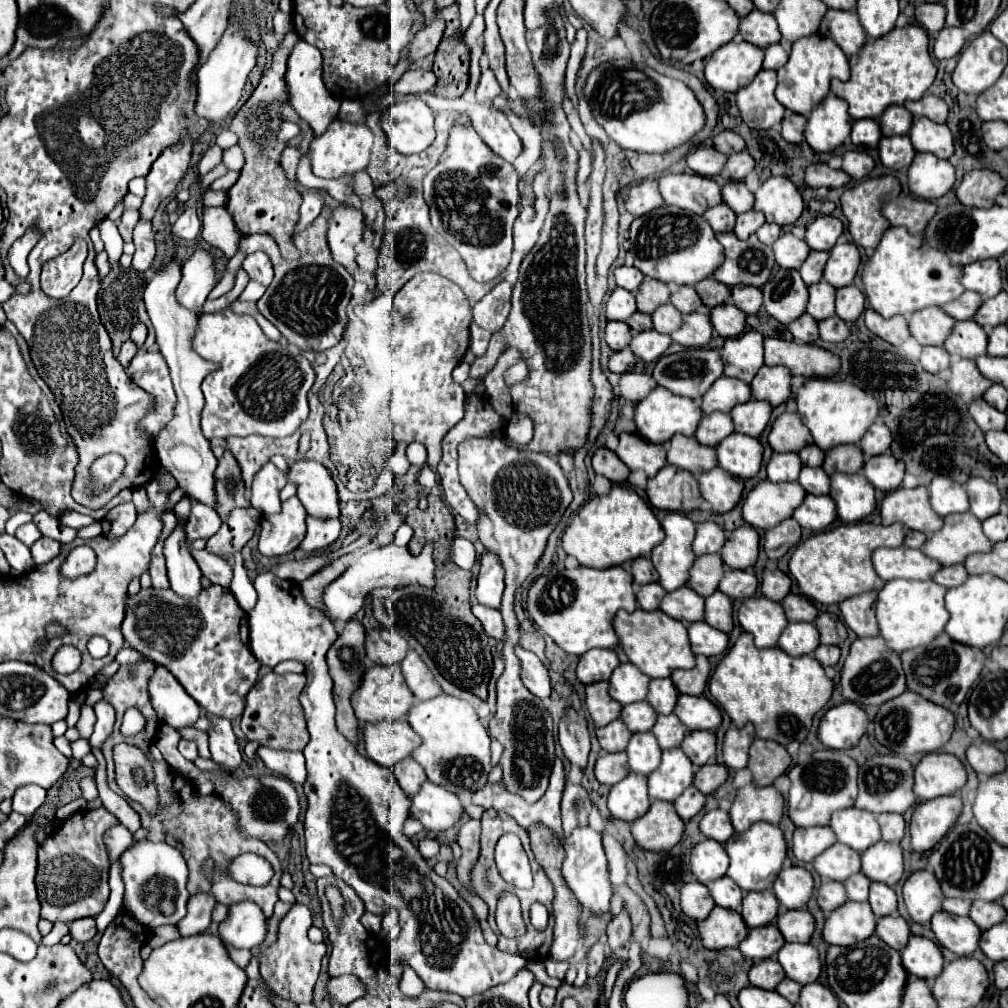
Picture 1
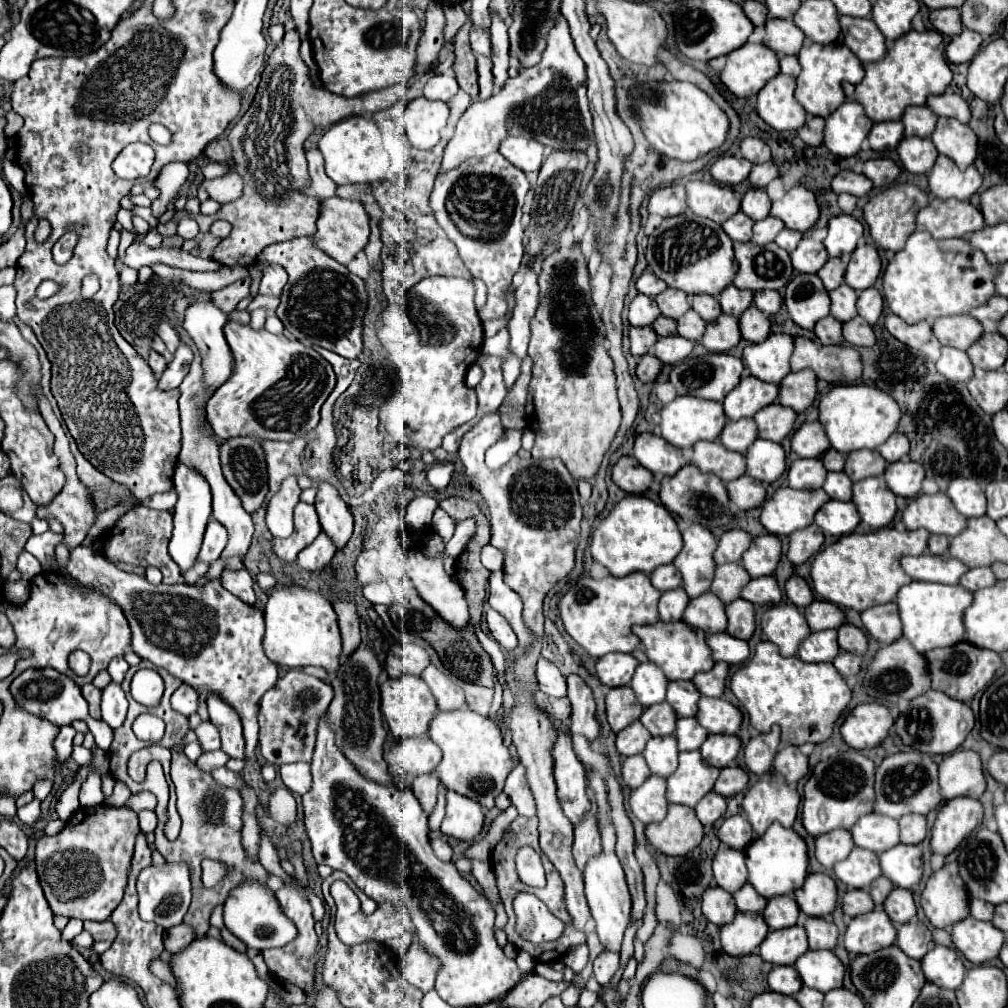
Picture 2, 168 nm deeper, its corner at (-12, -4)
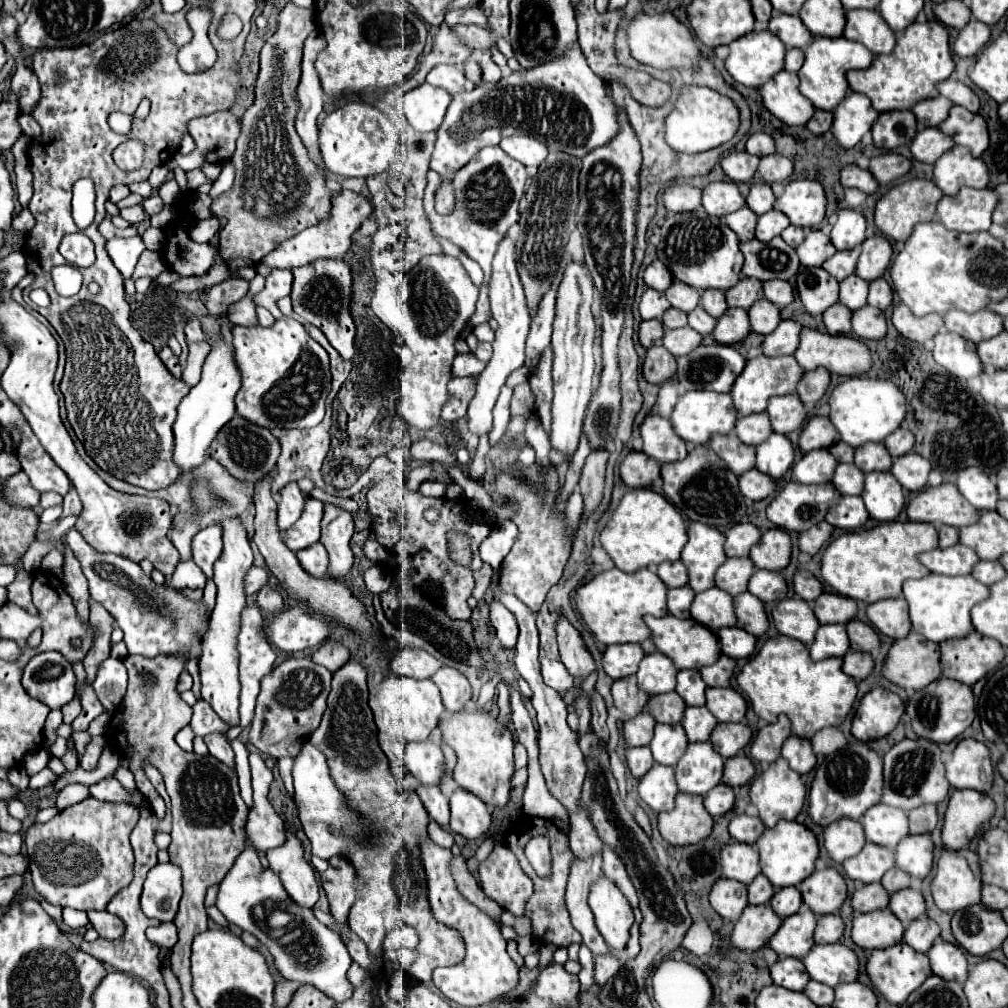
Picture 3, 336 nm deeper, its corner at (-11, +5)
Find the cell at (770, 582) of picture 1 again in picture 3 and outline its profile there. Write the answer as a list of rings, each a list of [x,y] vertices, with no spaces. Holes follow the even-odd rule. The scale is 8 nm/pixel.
[[[797,571],[797,573],[793,575],[793,589],[795,589],[795,593],[797,593],[801,599],[805,599],[807,603],[815,601],[815,599],[823,593],[821,583],[819,583],[809,571]]]

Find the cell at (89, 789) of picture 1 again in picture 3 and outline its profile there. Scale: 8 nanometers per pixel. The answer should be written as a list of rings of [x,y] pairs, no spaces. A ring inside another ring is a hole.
[[[107,777],[105,781],[91,785],[91,795],[95,799],[111,801],[111,803],[131,803],[133,807],[139,807],[139,809],[141,809],[141,805],[147,805],[145,795],[139,789],[129,791],[115,777]]]

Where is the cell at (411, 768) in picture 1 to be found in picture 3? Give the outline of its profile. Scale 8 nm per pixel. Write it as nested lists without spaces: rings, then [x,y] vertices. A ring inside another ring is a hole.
[[[419,783],[417,789],[415,789],[415,793],[423,801],[429,817],[433,821],[437,821],[443,829],[447,829],[449,827],[449,801],[441,793],[439,785],[421,785]]]

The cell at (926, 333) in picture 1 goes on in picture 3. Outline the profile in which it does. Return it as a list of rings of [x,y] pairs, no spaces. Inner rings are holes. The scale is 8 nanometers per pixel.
[[[981,309],[977,313],[965,313],[965,311],[949,311],[943,315],[945,327],[973,343],[979,343],[983,339],[991,339],[997,333],[1003,331],[1003,317]]]

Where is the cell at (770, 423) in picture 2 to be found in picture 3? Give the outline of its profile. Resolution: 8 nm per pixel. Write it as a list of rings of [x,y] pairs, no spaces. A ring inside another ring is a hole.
[[[783,395],[783,397],[771,397],[767,405],[767,413],[771,419],[771,427],[775,433],[787,435],[801,427],[805,421],[805,409],[797,395]]]

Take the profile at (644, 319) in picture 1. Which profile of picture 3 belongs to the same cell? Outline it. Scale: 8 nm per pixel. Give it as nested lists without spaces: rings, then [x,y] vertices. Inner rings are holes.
[[[667,309],[661,321],[663,321],[665,327],[677,329],[677,327],[685,327],[687,325],[687,315],[683,311],[677,311],[677,309]]]

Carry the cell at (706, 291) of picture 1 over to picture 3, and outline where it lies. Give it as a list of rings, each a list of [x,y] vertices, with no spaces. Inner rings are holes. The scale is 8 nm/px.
[[[741,277],[741,281],[737,285],[733,285],[731,289],[725,291],[725,297],[727,297],[729,307],[749,309],[757,299],[763,297],[763,283],[759,279]]]

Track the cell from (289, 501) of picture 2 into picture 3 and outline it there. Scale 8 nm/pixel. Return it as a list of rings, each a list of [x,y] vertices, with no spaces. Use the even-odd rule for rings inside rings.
[[[291,481],[291,485],[285,485],[279,491],[279,503],[277,503],[277,525],[281,531],[291,527],[303,511],[303,495],[297,487],[297,481]]]

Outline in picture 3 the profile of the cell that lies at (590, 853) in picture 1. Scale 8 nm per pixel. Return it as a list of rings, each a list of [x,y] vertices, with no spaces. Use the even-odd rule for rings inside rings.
[[[601,875],[593,881],[589,891],[589,907],[595,915],[595,925],[611,949],[625,949],[629,939],[629,927],[633,925],[633,909],[621,889],[607,877]]]

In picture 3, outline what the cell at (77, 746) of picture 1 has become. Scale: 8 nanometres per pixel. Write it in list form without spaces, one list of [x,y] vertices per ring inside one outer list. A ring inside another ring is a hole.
[[[70,737],[67,740],[69,741],[69,747],[71,747],[71,749],[61,758],[61,761],[65,766],[66,772],[71,772],[78,767],[78,759],[76,752],[72,749],[74,748],[74,744],[72,743],[74,742],[73,738]]]

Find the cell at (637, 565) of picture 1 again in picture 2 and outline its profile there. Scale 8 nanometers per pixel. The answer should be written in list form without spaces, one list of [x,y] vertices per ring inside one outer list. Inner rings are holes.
[[[664,564],[660,568],[656,568],[650,574],[650,580],[654,584],[654,588],[658,588],[660,592],[668,592],[668,590],[676,590],[682,584],[682,576],[678,574],[674,564]]]

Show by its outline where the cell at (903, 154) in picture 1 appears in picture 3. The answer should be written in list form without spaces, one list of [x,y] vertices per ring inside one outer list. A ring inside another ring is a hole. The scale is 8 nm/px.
[[[927,127],[917,133],[917,137],[911,143],[911,153],[921,163],[935,163],[945,151],[953,147],[953,139],[947,137],[937,127]]]

